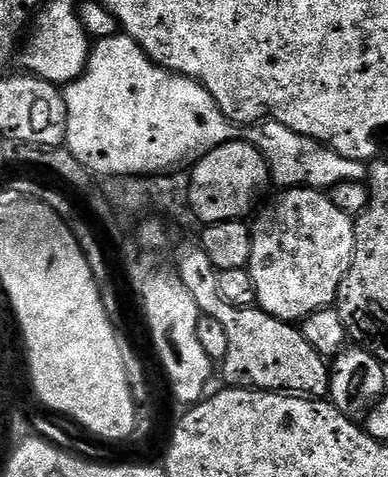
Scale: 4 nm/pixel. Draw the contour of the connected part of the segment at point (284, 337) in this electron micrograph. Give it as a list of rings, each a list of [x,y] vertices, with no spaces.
[[[202,245],[187,246],[177,267],[179,282],[185,284],[189,296],[197,300],[200,315],[217,320],[229,336],[229,352],[221,363],[223,378],[228,387],[240,390],[269,390],[286,392],[291,396],[310,396],[323,400],[331,392],[331,371],[328,363],[309,344],[302,329],[282,322],[255,306],[237,308],[229,304],[219,291],[219,271],[205,256]]]

